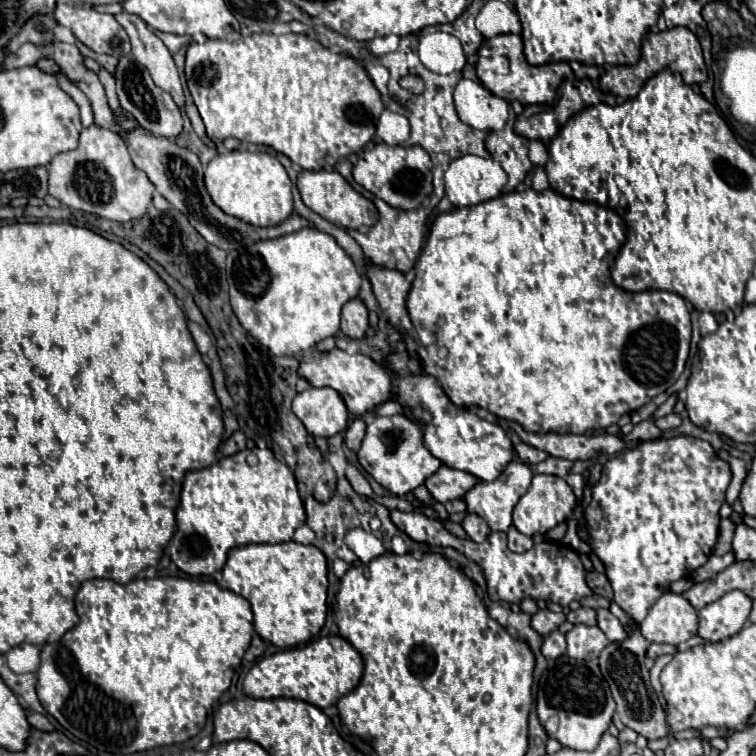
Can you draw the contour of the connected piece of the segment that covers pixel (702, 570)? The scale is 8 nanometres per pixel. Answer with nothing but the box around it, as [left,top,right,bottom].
[694,552,734,582]

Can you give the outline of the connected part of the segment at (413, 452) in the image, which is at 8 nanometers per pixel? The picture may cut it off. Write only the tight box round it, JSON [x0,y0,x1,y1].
[358,414,442,496]

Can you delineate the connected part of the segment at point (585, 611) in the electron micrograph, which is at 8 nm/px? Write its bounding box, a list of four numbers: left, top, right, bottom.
[566,606,596,624]

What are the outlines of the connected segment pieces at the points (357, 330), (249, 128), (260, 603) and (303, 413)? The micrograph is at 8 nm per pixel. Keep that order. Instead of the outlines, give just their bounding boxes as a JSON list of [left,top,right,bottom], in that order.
[[342,296,368,338],[186,23,384,170],[222,540,328,648],[292,388,348,438]]

